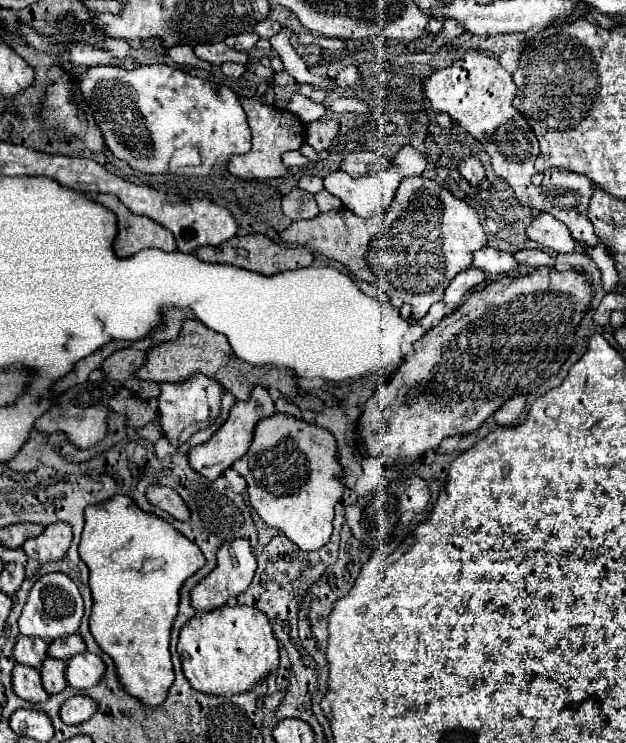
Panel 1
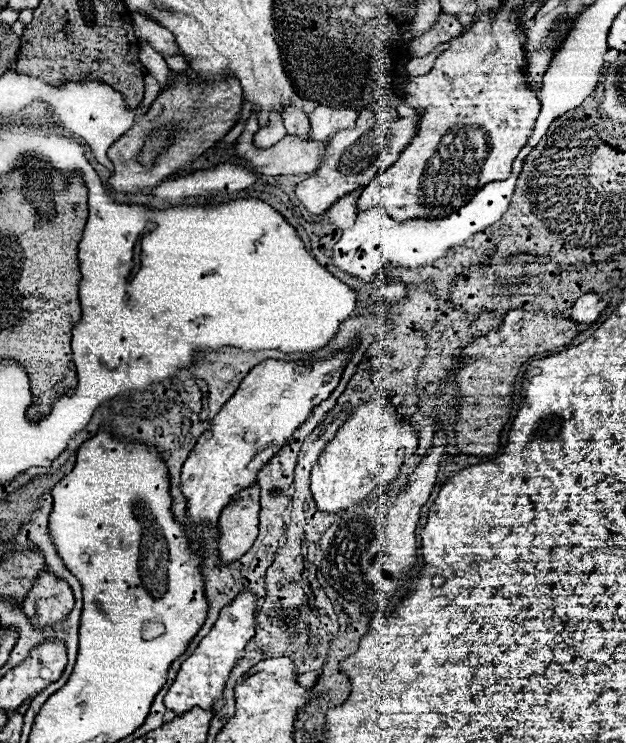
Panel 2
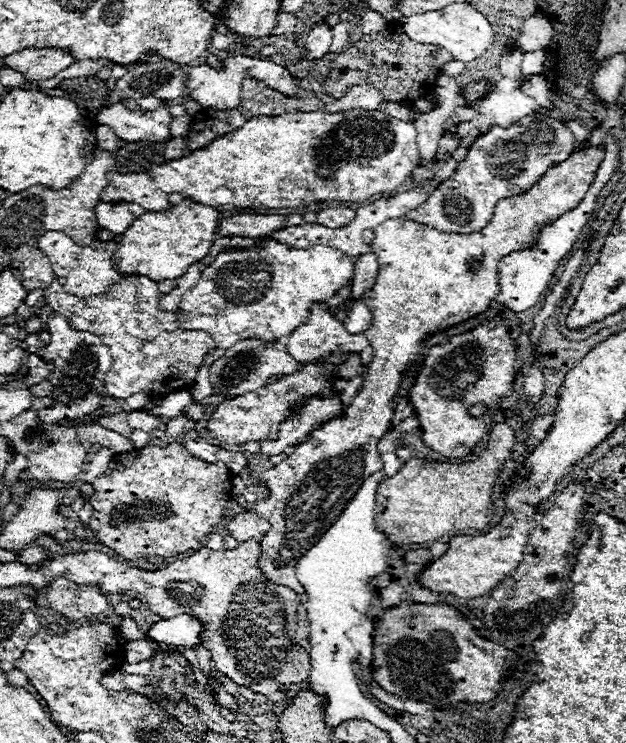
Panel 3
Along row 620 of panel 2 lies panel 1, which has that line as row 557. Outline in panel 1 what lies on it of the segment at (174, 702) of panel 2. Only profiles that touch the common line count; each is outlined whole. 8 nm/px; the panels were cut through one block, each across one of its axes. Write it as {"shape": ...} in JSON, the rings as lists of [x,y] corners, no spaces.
{"shape":[[[238,538],[234,542],[224,542],[216,554],[216,568],[192,588],[190,604],[198,612],[208,612],[208,610],[224,606],[228,602],[234,602],[234,598],[238,594],[242,594],[246,590],[246,586],[250,586],[254,572],[256,572],[256,558],[250,550],[250,542],[246,542],[246,538]]]}

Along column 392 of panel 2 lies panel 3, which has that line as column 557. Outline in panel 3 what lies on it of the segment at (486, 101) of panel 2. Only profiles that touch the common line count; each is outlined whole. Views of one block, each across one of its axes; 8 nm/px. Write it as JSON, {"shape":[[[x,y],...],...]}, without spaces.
{"shape":[[[580,144],[566,162],[550,166],[524,194],[498,202],[492,220],[480,232],[448,234],[406,218],[386,220],[376,226],[372,252],[378,258],[380,270],[374,286],[362,296],[372,314],[372,324],[364,334],[374,348],[374,358],[364,374],[364,386],[346,406],[344,416],[314,430],[306,442],[294,448],[294,454],[260,476],[268,496],[256,502],[254,512],[272,526],[260,542],[264,552],[260,566],[268,580],[304,594],[296,578],[296,562],[334,524],[360,484],[370,474],[382,470],[376,444],[390,430],[394,416],[390,402],[398,392],[396,382],[411,367],[412,360],[424,356],[429,349],[420,346],[420,340],[484,312],[500,292],[498,262],[510,252],[532,248],[542,226],[576,208],[590,188],[602,158],[602,146]]]}

